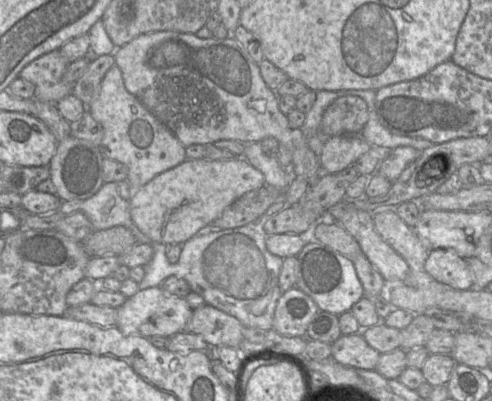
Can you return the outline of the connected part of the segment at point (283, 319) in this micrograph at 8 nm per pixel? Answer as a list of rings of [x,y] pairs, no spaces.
[[[298,287],[282,293],[275,308],[273,329],[286,336],[306,337],[306,332],[319,308]]]

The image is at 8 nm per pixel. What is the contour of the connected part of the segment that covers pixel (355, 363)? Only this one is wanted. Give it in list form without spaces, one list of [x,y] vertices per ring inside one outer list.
[[[361,332],[341,335],[331,345],[331,359],[355,369],[375,370],[380,355],[365,341]]]

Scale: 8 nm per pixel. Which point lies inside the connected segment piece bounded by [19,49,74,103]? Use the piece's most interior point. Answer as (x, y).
(46, 72)

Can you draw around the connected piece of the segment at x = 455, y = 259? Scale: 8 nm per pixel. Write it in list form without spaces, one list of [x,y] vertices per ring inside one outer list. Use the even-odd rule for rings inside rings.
[[[453,249],[431,250],[425,271],[437,282],[458,290],[473,288],[473,272],[464,258]]]

